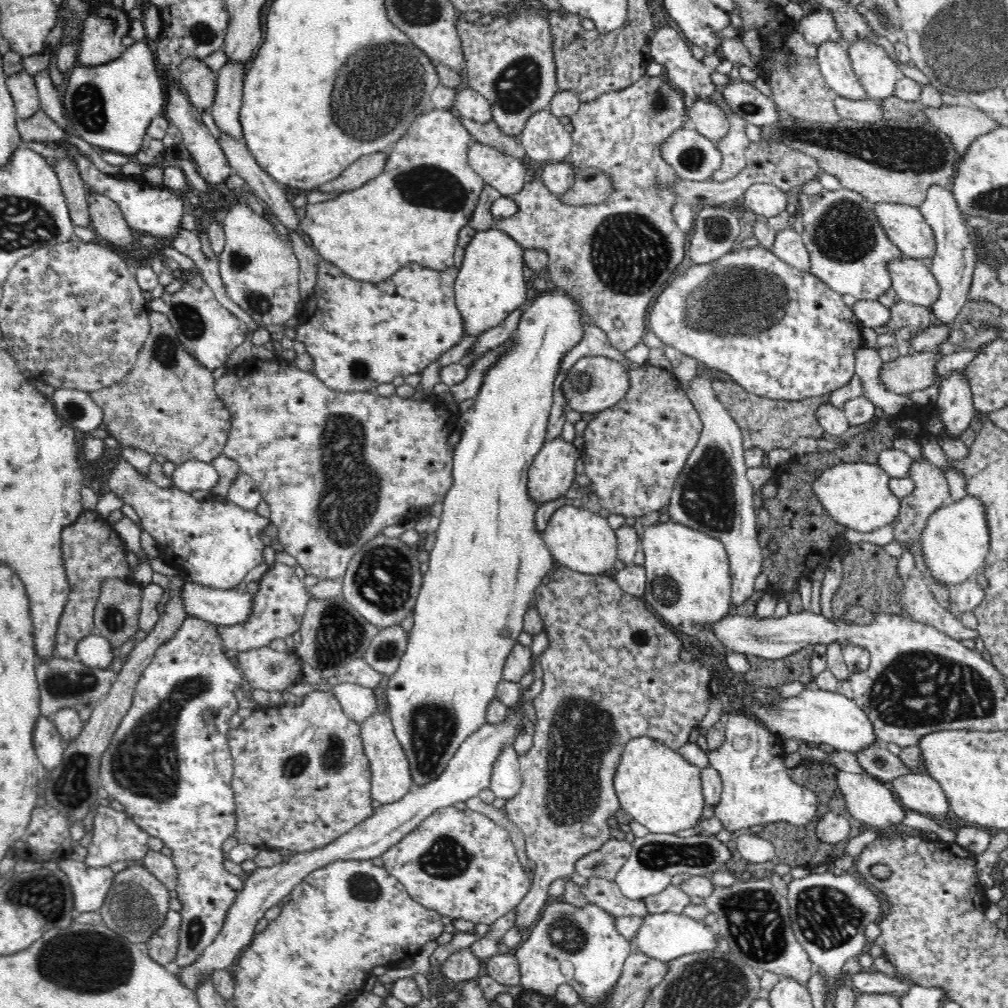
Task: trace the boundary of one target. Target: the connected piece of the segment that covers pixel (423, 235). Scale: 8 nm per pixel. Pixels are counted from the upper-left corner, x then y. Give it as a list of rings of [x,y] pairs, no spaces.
[[[432,109],[430,111],[422,111],[416,118],[409,123],[400,138],[394,142],[390,150],[386,152],[386,162],[383,169],[368,182],[360,187],[353,188],[348,191],[340,191],[340,194],[321,202],[310,202],[305,204],[305,217],[299,220],[298,227],[302,228],[302,232],[307,234],[312,240],[312,248],[317,252],[321,259],[327,259],[328,262],[334,263],[343,271],[344,274],[350,275],[354,279],[362,279],[364,282],[377,282],[389,277],[402,263],[418,262],[420,266],[443,269],[449,265],[454,266],[454,250],[458,246],[458,232],[468,224],[468,220],[472,218],[472,212],[478,204],[480,192],[484,188],[484,179],[475,173],[475,170],[468,164],[468,150],[472,144],[473,138],[466,130],[466,127],[460,123],[458,117],[452,115],[448,109]]]

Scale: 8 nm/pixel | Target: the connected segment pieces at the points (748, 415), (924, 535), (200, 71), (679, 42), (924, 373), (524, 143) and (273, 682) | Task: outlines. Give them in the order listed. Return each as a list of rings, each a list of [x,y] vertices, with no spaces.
[[[711,381],[709,386],[713,390],[713,396],[716,396],[716,400],[720,401],[720,404],[724,405],[724,408],[728,409],[728,414],[736,421],[736,426],[741,432],[741,444],[745,449],[762,449],[767,453],[770,450],[774,450],[777,447],[792,448],[794,442],[798,438],[817,438],[820,439],[824,433],[824,429],[817,421],[816,410],[821,404],[828,402],[827,394],[824,396],[812,396],[812,398],[804,398],[798,402],[790,400],[788,402],[784,399],[768,398],[766,395],[752,394],[751,391],[747,391],[743,386],[740,386],[736,381]]]
[[[966,495],[957,502],[950,502],[938,511],[934,511],[926,520],[922,532],[920,532],[920,547],[922,547],[922,558],[924,558],[924,566],[926,566],[926,574],[940,586],[949,586],[960,584],[968,581],[968,578],[981,572],[984,566],[985,556],[988,554],[989,530],[986,529],[985,521],[985,504],[977,501],[972,495]]]
[[[188,56],[182,60],[178,68],[177,81],[188,100],[201,112],[211,108],[216,95],[216,74],[196,56]]]
[[[658,28],[656,34],[652,36],[652,42],[650,42],[650,56],[652,56],[650,61],[664,64],[666,78],[668,78],[666,85],[673,91],[676,91],[676,93],[680,93],[681,98],[684,100],[686,110],[697,100],[708,100],[710,95],[712,97],[715,96],[718,88],[712,82],[711,75],[723,61],[719,57],[709,55],[702,62],[698,62],[690,50],[690,46],[686,44],[685,40],[682,40],[682,36],[674,28]]]
[[[914,351],[911,355],[900,355],[896,360],[884,362],[875,378],[884,388],[896,394],[906,395],[914,390],[924,390],[936,384],[934,364],[943,355],[934,351]]]
[[[549,110],[530,114],[518,138],[525,156],[539,164],[568,161],[573,146],[571,132],[566,131],[562,122]]]
[[[266,646],[250,647],[249,650],[244,651],[244,654],[238,656],[238,671],[244,674],[244,682],[246,682],[252,689],[261,688],[268,692],[283,692],[302,680],[302,668],[300,667],[301,661],[299,657],[291,651],[278,652],[272,648]]]

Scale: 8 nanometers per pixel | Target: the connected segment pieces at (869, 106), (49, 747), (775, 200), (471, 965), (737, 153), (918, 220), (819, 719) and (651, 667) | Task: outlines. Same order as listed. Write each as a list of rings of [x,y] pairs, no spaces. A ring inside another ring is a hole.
[[[837,97],[834,105],[836,105],[838,115],[844,119],[873,124],[884,118],[884,109],[880,101],[881,99],[871,97],[859,101]]]
[[[41,714],[37,718],[33,732],[33,745],[40,763],[48,772],[59,766],[58,762],[62,760],[66,741],[60,738],[52,717],[47,718]]]
[[[756,182],[744,192],[743,204],[756,215],[760,214],[760,216],[770,218],[778,214],[783,215],[788,200],[794,197],[774,185]]]
[[[463,948],[454,954],[448,956],[448,960],[439,967],[442,974],[451,984],[460,984],[478,979],[480,974],[480,957],[474,955],[474,951],[468,948]]]
[[[738,113],[729,114],[730,128],[728,134],[717,141],[717,150],[721,153],[720,166],[714,170],[711,180],[724,182],[738,176],[738,172],[746,163],[746,151],[751,144],[746,135],[747,119]]]
[[[874,202],[878,223],[882,223],[888,239],[908,258],[936,256],[934,231],[916,207],[906,204]]]
[[[806,688],[806,690],[798,691],[796,695],[788,695],[788,697],[790,700],[774,698],[778,702],[778,708],[774,708],[774,710],[764,710],[764,708],[756,706],[748,696],[742,696],[742,706],[746,706],[748,712],[754,712],[760,718],[756,722],[768,729],[768,732],[778,732],[780,736],[784,736],[784,739],[795,738],[797,741],[828,744],[837,750],[852,752],[852,754],[856,754],[864,748],[870,748],[874,742],[880,743],[877,742],[876,736],[873,736],[864,711],[842,693]]]
[[[562,565],[556,572],[550,574],[548,584],[540,583],[540,586],[533,588],[532,597],[536,600],[536,604],[538,604],[537,610],[543,620],[543,626],[548,634],[550,644],[548,648],[538,656],[538,666],[542,668],[544,686],[541,693],[533,700],[536,715],[532,746],[525,754],[520,755],[518,758],[517,764],[520,765],[522,784],[518,794],[506,801],[504,809],[510,822],[516,824],[524,833],[526,855],[534,862],[534,866],[536,866],[536,868],[534,868],[534,878],[531,878],[532,886],[530,886],[528,894],[522,898],[520,904],[515,908],[515,926],[519,926],[519,928],[524,930],[525,936],[529,931],[528,928],[536,922],[538,912],[542,910],[542,907],[548,901],[546,898],[546,894],[548,894],[548,884],[552,884],[554,880],[564,879],[569,874],[572,874],[575,871],[575,864],[579,861],[579,858],[586,856],[589,852],[598,850],[598,848],[611,839],[611,828],[608,825],[608,820],[621,808],[613,782],[619,762],[621,761],[621,754],[624,752],[624,744],[628,742],[630,738],[646,736],[662,741],[672,750],[680,752],[680,748],[682,748],[684,744],[689,743],[688,738],[690,738],[690,732],[692,732],[695,727],[699,727],[702,718],[706,716],[708,706],[710,706],[710,697],[714,691],[710,670],[708,670],[698,658],[694,658],[694,660],[690,662],[686,662],[686,660],[680,658],[680,654],[686,650],[686,648],[684,648],[684,642],[676,636],[676,632],[672,632],[670,628],[666,628],[662,620],[656,618],[656,615],[652,614],[651,610],[648,610],[642,598],[624,592],[624,590],[620,588],[620,585],[617,584],[616,610],[600,610],[600,608],[610,608],[610,604],[614,602],[614,600],[604,600],[604,596],[612,596],[610,590],[608,590],[608,592],[604,590],[604,584],[602,584],[604,581],[613,581],[613,578],[607,574],[581,574]]]

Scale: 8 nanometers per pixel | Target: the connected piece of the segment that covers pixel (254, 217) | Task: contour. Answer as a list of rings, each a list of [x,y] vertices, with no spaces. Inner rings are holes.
[[[238,203],[225,214],[222,227],[226,244],[218,256],[218,264],[223,286],[230,300],[240,306],[246,314],[250,314],[261,326],[284,324],[286,320],[298,314],[298,306],[303,301],[298,287],[300,286],[299,260],[292,245],[282,239],[267,216],[258,214],[246,204]]]

